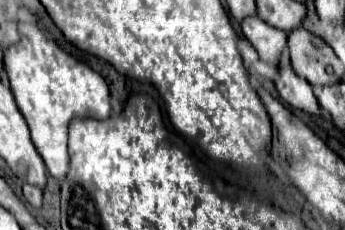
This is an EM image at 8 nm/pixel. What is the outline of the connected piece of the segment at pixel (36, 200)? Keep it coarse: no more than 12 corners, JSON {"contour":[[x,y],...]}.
{"contour":[[24,184],[24,196],[34,208],[42,206],[42,190]]}

